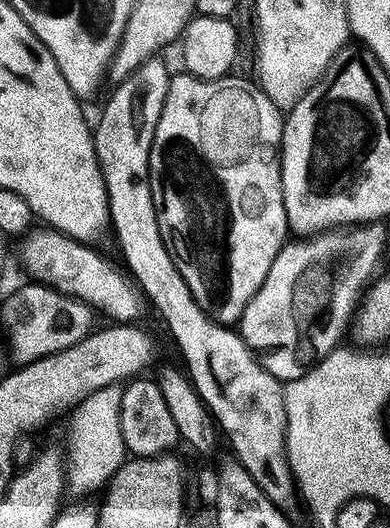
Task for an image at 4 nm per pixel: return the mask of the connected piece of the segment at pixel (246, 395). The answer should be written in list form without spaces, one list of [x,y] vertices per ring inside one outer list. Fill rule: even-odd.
[[[160,57],[148,58],[132,76],[127,77],[115,86],[112,98],[104,105],[100,113],[100,122],[94,125],[94,140],[100,170],[106,183],[108,192],[108,216],[111,228],[116,228],[116,241],[120,244],[120,253],[124,256],[127,272],[134,278],[143,296],[154,308],[160,312],[166,328],[172,332],[184,361],[188,364],[186,377],[192,382],[197,395],[201,398],[205,408],[211,414],[213,422],[219,432],[228,436],[232,444],[235,460],[239,461],[246,471],[262,487],[265,495],[271,499],[279,509],[292,511],[298,505],[298,490],[296,480],[292,477],[292,468],[288,462],[288,448],[286,447],[286,403],[284,402],[284,385],[270,371],[260,365],[260,358],[253,353],[244,338],[235,328],[221,325],[213,321],[204,309],[192,298],[190,287],[186,279],[178,271],[174,259],[168,253],[166,243],[158,227],[156,204],[152,198],[152,184],[148,178],[150,167],[150,147],[154,143],[154,127],[158,127],[158,119],[162,115],[162,107],[166,103],[170,72],[164,66]]]

